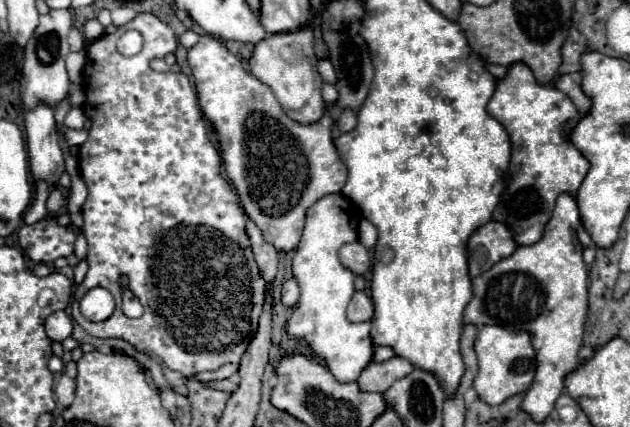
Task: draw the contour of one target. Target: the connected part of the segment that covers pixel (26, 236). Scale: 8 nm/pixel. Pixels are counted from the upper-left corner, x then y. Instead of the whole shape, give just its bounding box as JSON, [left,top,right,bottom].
[18,219,76,263]

